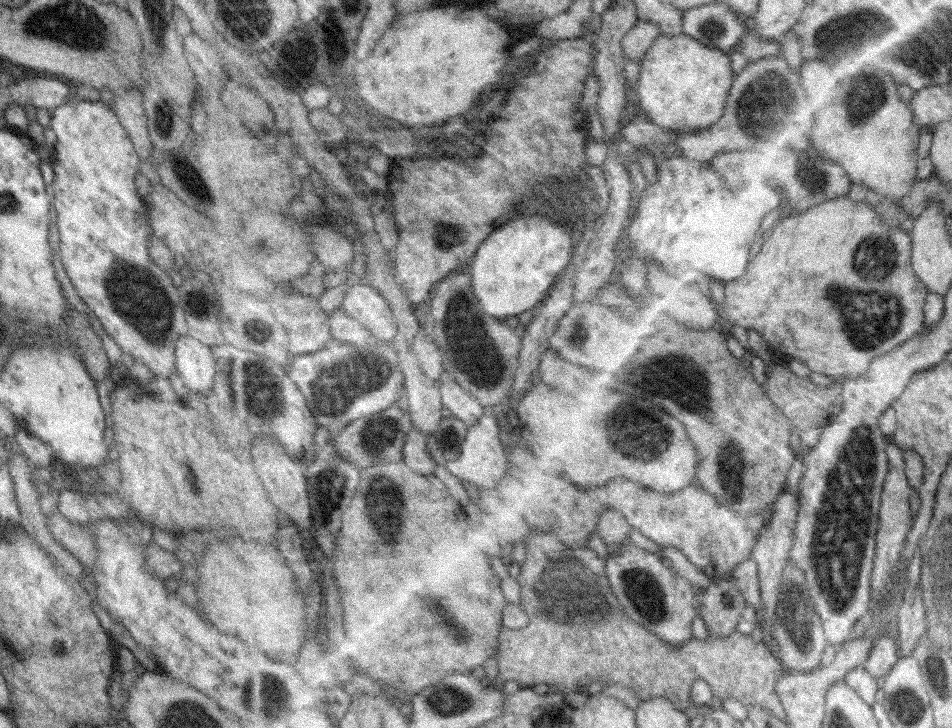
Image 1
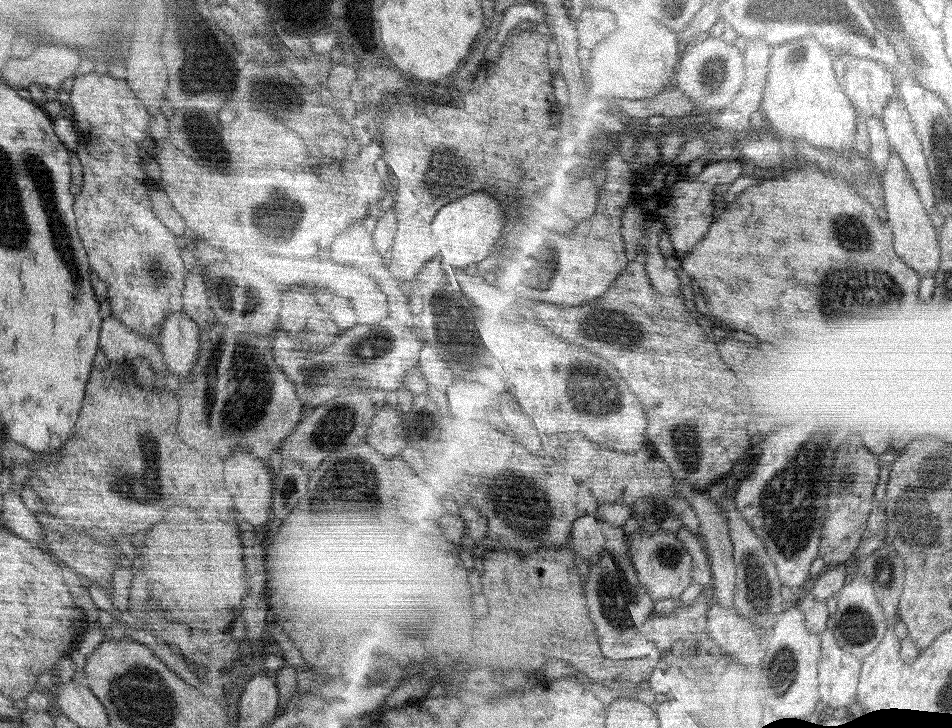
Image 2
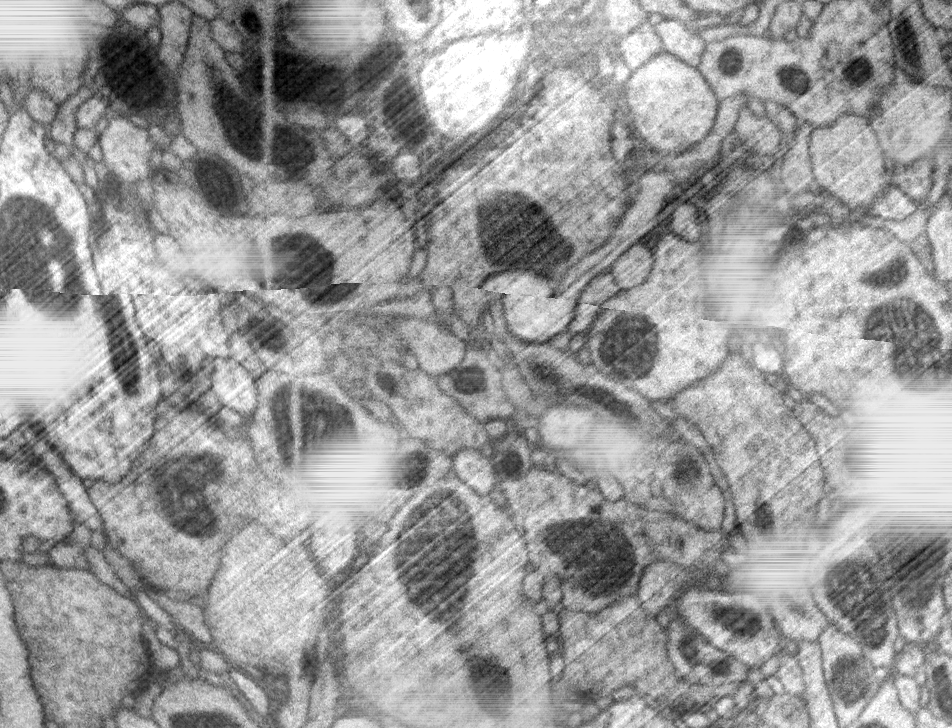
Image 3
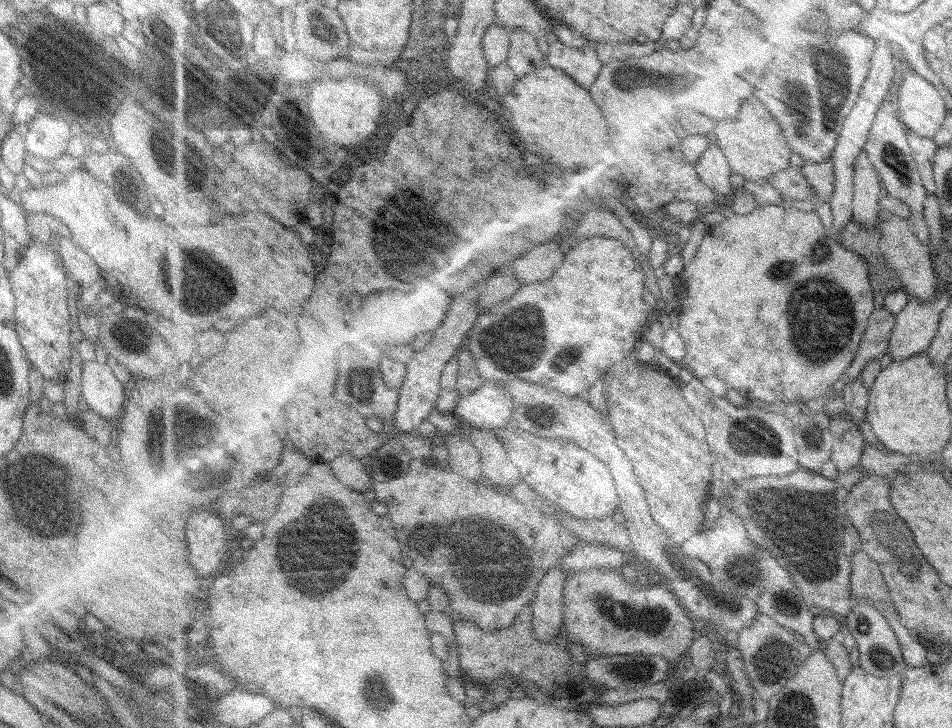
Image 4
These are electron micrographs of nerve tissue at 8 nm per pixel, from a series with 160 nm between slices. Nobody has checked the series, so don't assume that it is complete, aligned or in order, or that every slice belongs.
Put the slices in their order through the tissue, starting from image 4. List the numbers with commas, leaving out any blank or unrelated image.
4, 3, 2, 1

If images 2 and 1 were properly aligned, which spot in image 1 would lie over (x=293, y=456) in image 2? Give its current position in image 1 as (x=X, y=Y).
(x=325, y=471)

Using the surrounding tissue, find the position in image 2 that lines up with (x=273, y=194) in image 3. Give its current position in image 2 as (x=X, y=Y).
(x=250, y=142)

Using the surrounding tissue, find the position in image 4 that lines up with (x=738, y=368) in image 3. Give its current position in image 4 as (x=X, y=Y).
(x=639, y=353)

